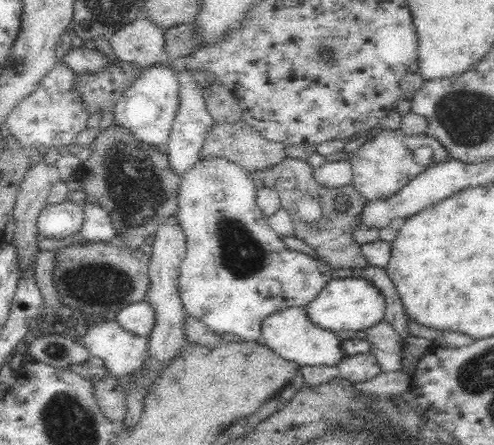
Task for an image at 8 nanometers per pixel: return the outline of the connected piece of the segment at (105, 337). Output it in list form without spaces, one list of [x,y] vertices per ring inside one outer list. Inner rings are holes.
[[[102,319],[79,337],[88,355],[102,359],[114,378],[126,377],[144,366],[148,337],[124,331],[116,320]]]

